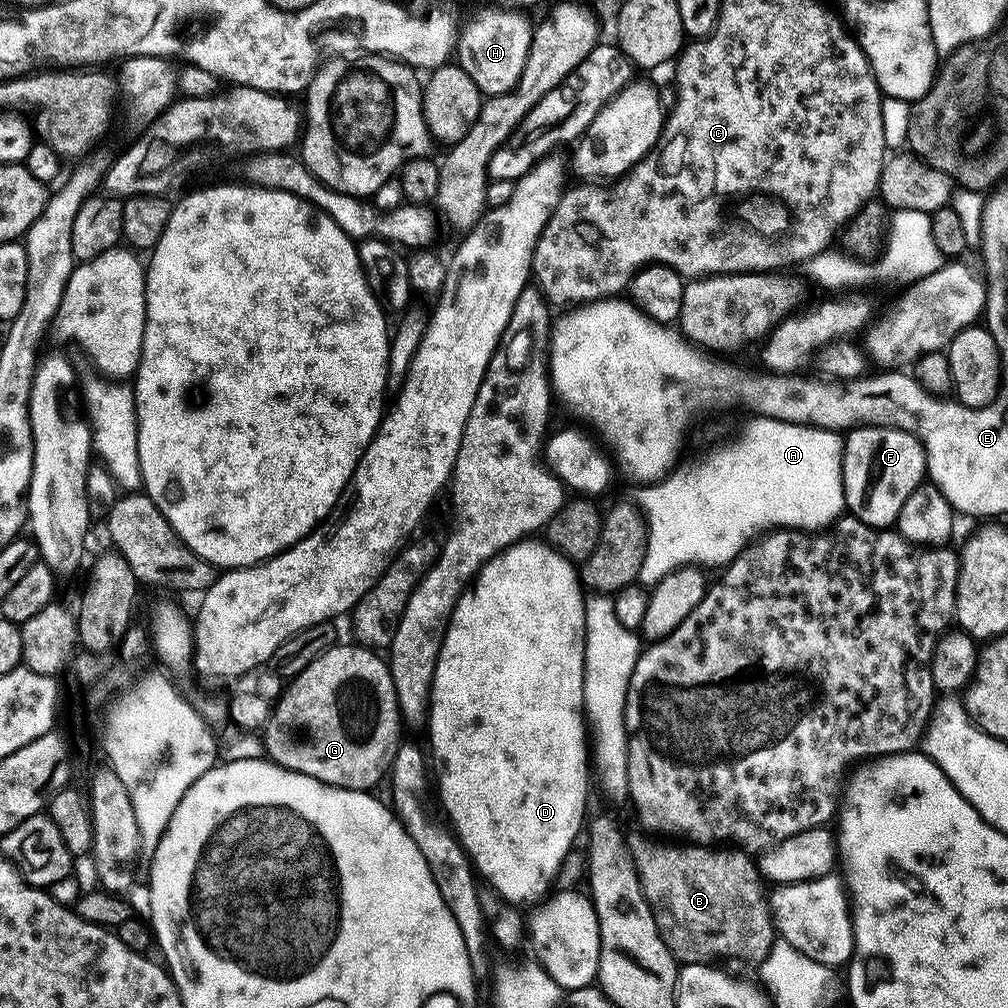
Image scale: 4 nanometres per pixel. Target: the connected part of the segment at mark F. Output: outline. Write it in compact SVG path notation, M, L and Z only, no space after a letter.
M887 426L887 427L856 427L851 429L843 437L844 441L844 503L847 511L859 518L862 522L866 522L872 528L886 528L895 525L900 519L900 511L902 506L906 506L906 498L910 498L910 494L914 494L914 490L920 484L925 483L926 476L924 471L930 468L928 463L928 455L924 453L924 441L920 439L919 435L915 431L909 430L909 432L903 432L900 426Z

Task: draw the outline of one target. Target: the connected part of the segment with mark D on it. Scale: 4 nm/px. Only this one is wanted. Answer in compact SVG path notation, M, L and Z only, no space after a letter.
M525 538L519 544L512 544L505 550L500 552L494 558L490 558L480 567L480 573L476 576L474 583L466 591L460 595L459 602L456 603L456 609L452 612L452 616L448 619L448 629L444 635L444 641L440 647L440 653L436 659L436 669L434 670L434 678L432 679L432 695L430 697L430 707L428 709L428 718L426 727L428 727L428 736L432 739L432 752L436 755L436 760L440 763L440 800L444 803L444 812L448 815L447 823L450 825L451 831L454 833L461 847L467 852L471 866L479 875L484 875L486 879L492 883L491 891L499 896L501 900L513 905L532 904L535 900L543 901L544 895L548 892L548 887L552 884L552 879L560 872L560 867L564 864L564 859L572 852L572 847L576 844L576 839L581 839L582 829L586 824L586 815L584 811L588 808L588 774L590 778L590 745L589 735L586 731L584 704L583 704L583 674L584 674L584 641L586 636L586 618L584 617L584 605L586 599L585 589L580 583L578 568L573 561L567 556L563 556L557 552L551 544L541 542L539 544L536 538Z

